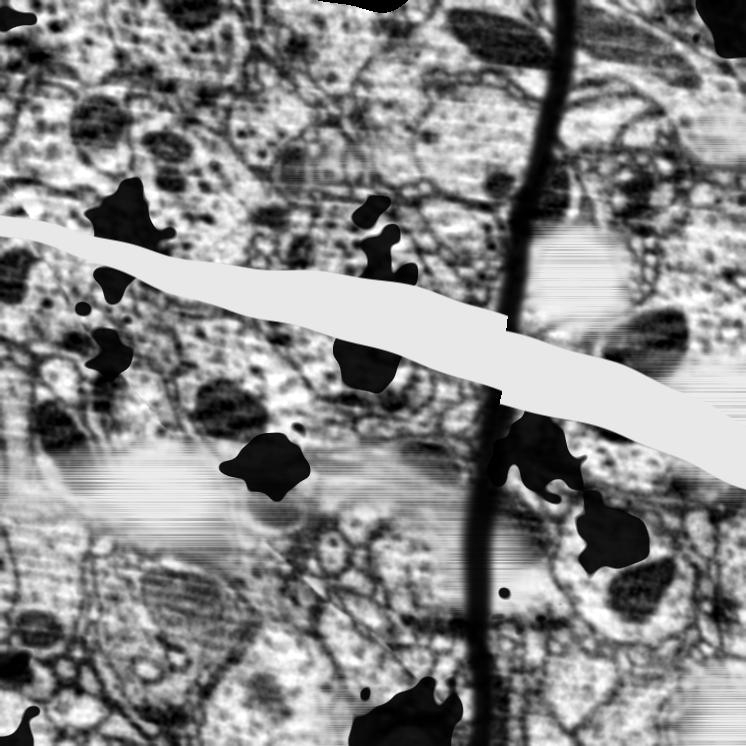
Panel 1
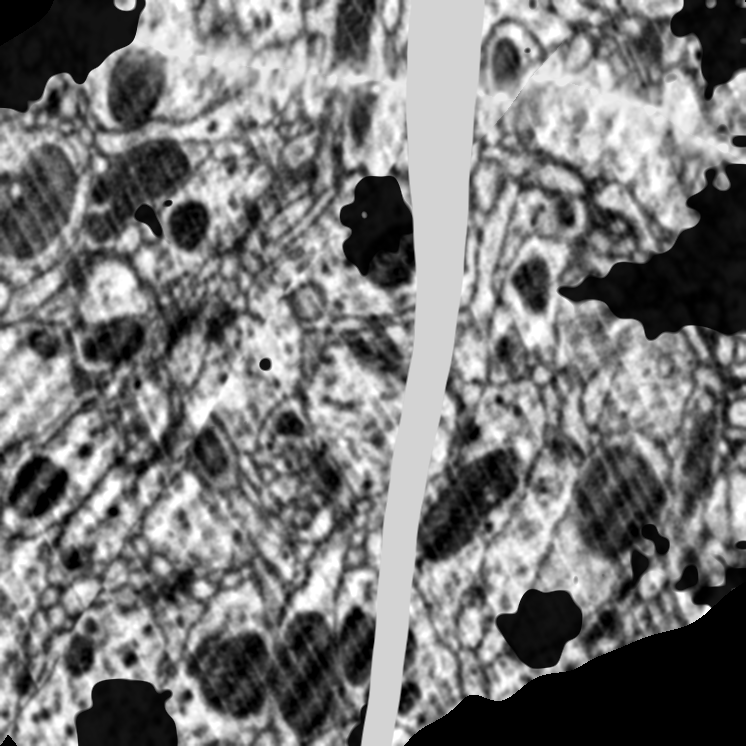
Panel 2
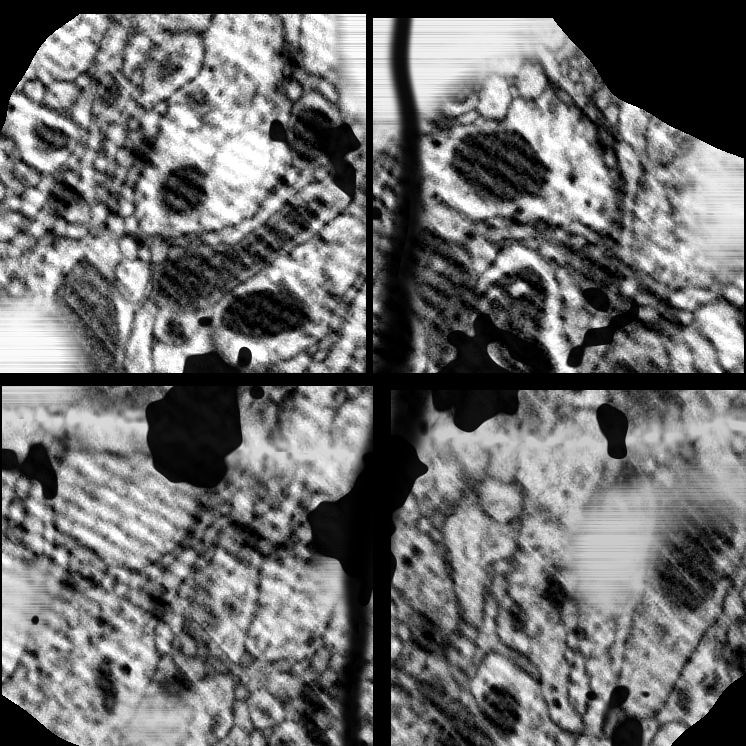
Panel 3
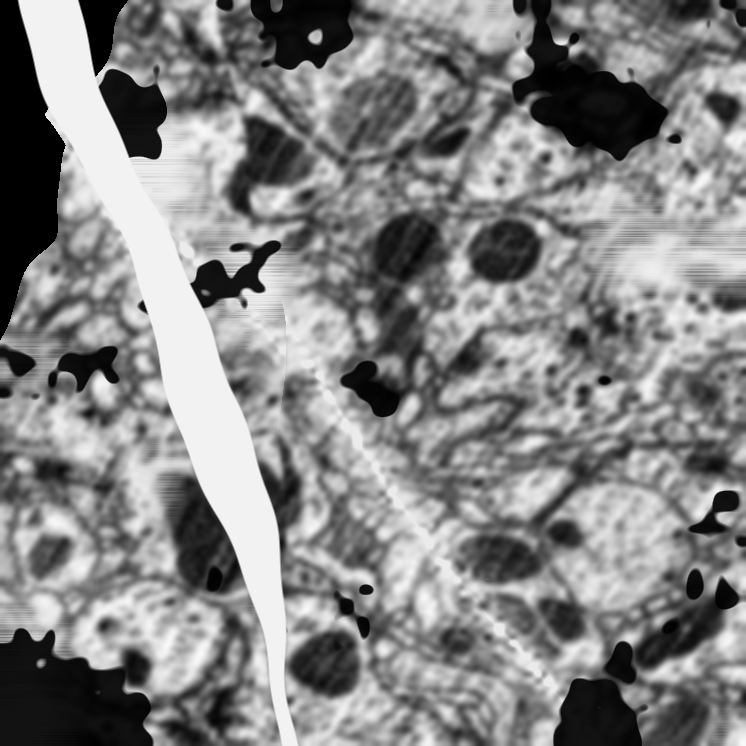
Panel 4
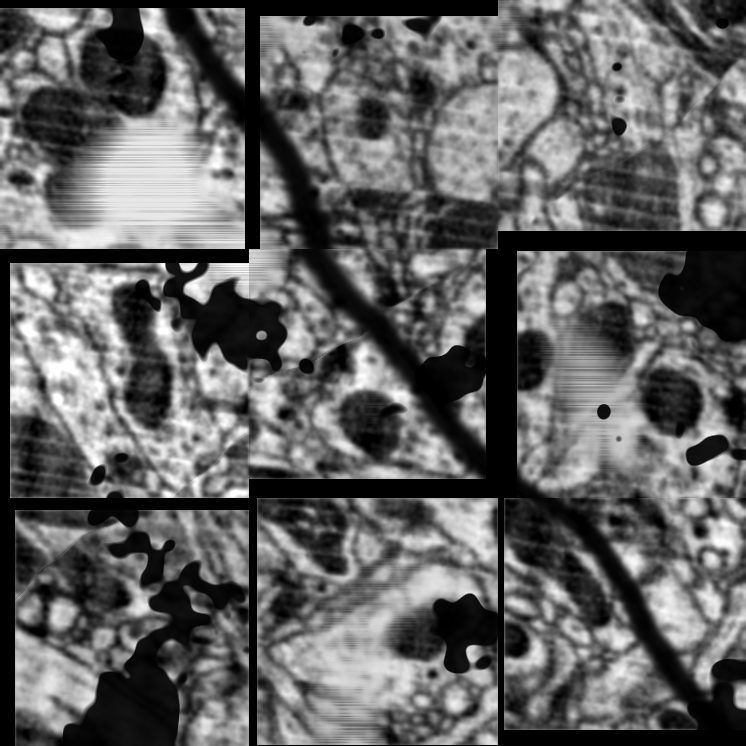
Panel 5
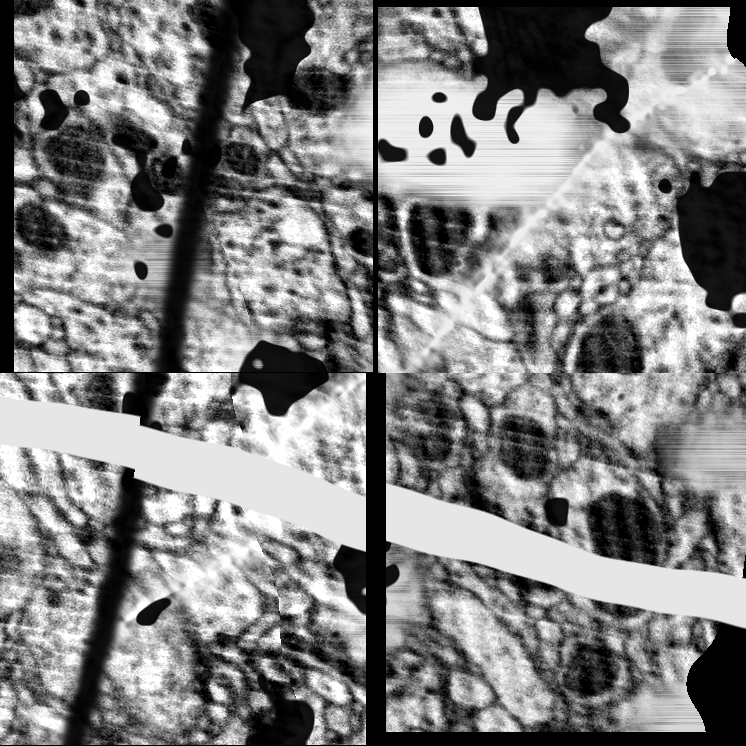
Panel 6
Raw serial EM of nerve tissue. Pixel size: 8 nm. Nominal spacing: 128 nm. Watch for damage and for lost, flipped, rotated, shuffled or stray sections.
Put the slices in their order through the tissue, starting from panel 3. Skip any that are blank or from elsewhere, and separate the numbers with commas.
3, 5, 2, 6, 1, 4

